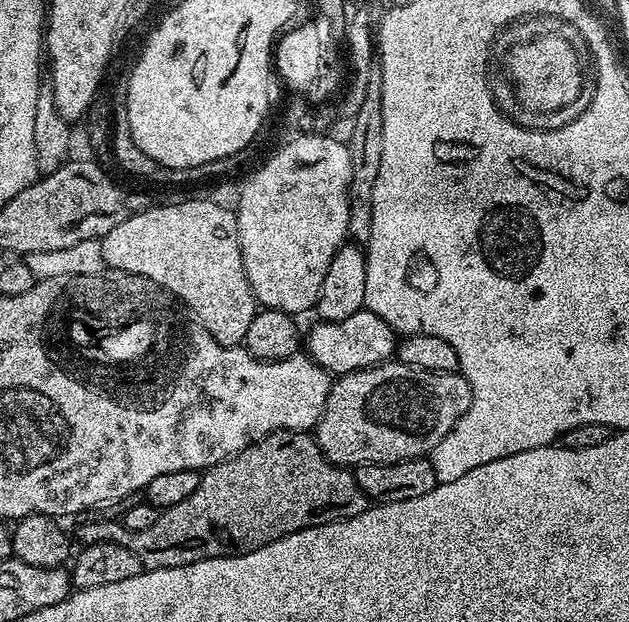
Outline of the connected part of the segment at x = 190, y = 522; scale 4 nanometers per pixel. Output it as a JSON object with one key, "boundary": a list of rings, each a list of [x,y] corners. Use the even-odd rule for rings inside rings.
{"boundary":[[[275,431],[265,437],[259,439],[257,443],[252,443],[246,449],[242,449],[236,455],[232,455],[226,461],[215,463],[212,467],[207,468],[201,474],[198,481],[198,489],[194,489],[194,493],[190,493],[190,497],[186,501],[178,501],[178,505],[170,505],[163,508],[158,517],[158,521],[154,521],[154,525],[150,525],[150,529],[138,529],[131,531],[126,529],[123,522],[116,521],[111,523],[108,519],[96,519],[93,523],[84,523],[77,529],[76,535],[81,539],[81,544],[90,543],[117,543],[126,549],[130,549],[130,553],[134,553],[134,557],[138,557],[138,561],[148,569],[153,567],[181,567],[182,565],[190,565],[194,561],[202,561],[203,559],[217,559],[223,555],[241,555],[247,551],[258,549],[262,545],[270,545],[270,541],[278,541],[278,537],[286,537],[290,533],[298,533],[302,529],[310,529],[314,525],[326,525],[333,523],[339,519],[349,519],[350,517],[358,517],[358,513],[367,511],[370,501],[362,493],[362,489],[358,489],[358,481],[355,474],[349,468],[342,467],[338,463],[331,463],[324,454],[320,452],[319,445],[316,444],[315,438],[307,431]]]}

